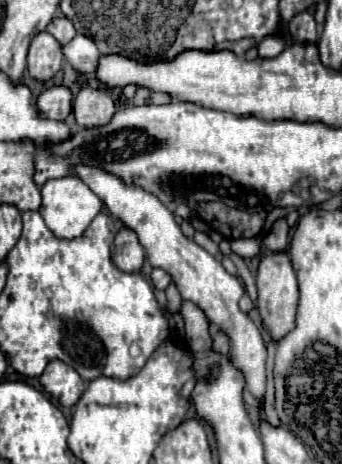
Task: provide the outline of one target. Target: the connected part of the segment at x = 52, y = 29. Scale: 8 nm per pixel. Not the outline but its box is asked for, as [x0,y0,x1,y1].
[46,16,76,44]

